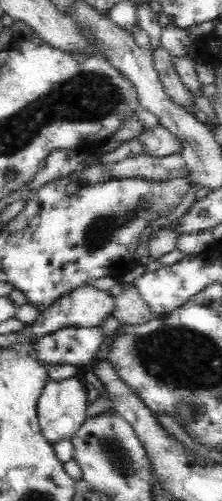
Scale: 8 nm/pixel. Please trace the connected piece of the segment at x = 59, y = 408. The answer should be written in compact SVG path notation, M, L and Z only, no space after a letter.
M76 377L60 382L48 381L42 389L37 402L37 419L42 436L51 445L62 439L72 439L74 434L87 420L86 408L91 399L88 387Z

